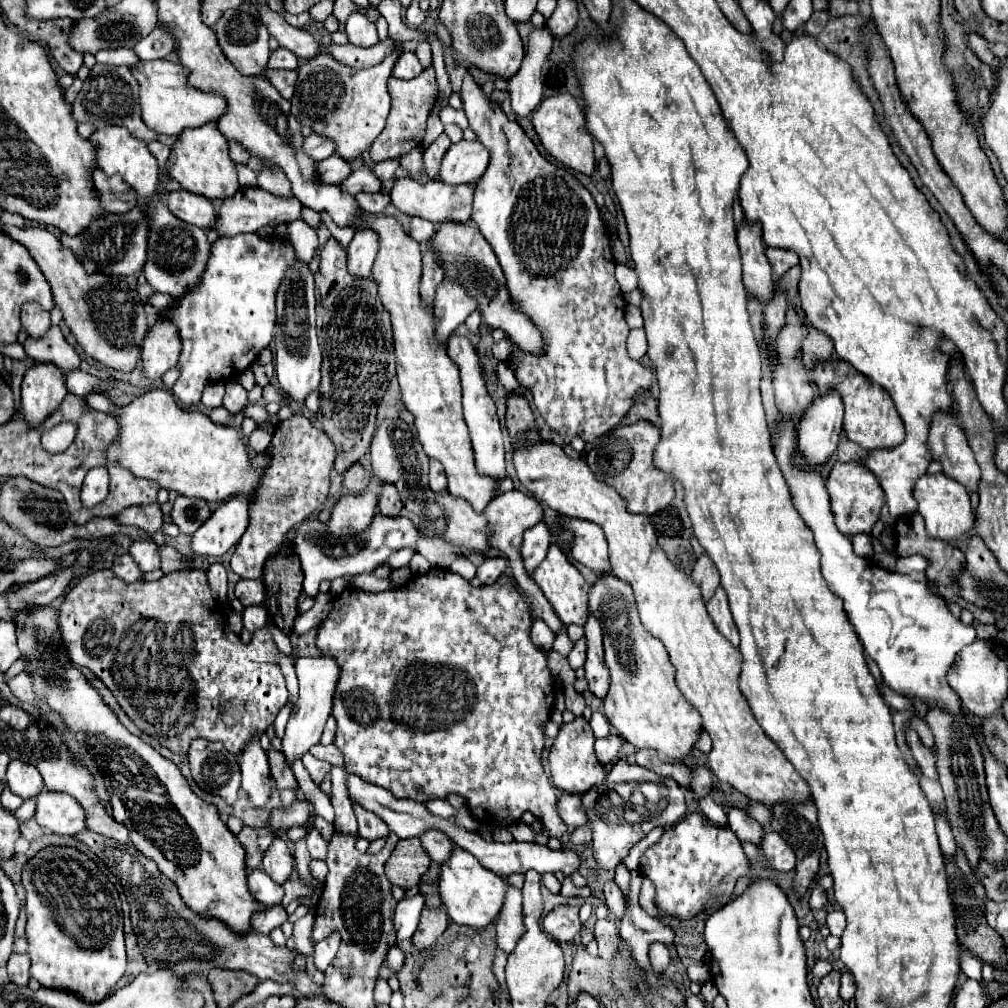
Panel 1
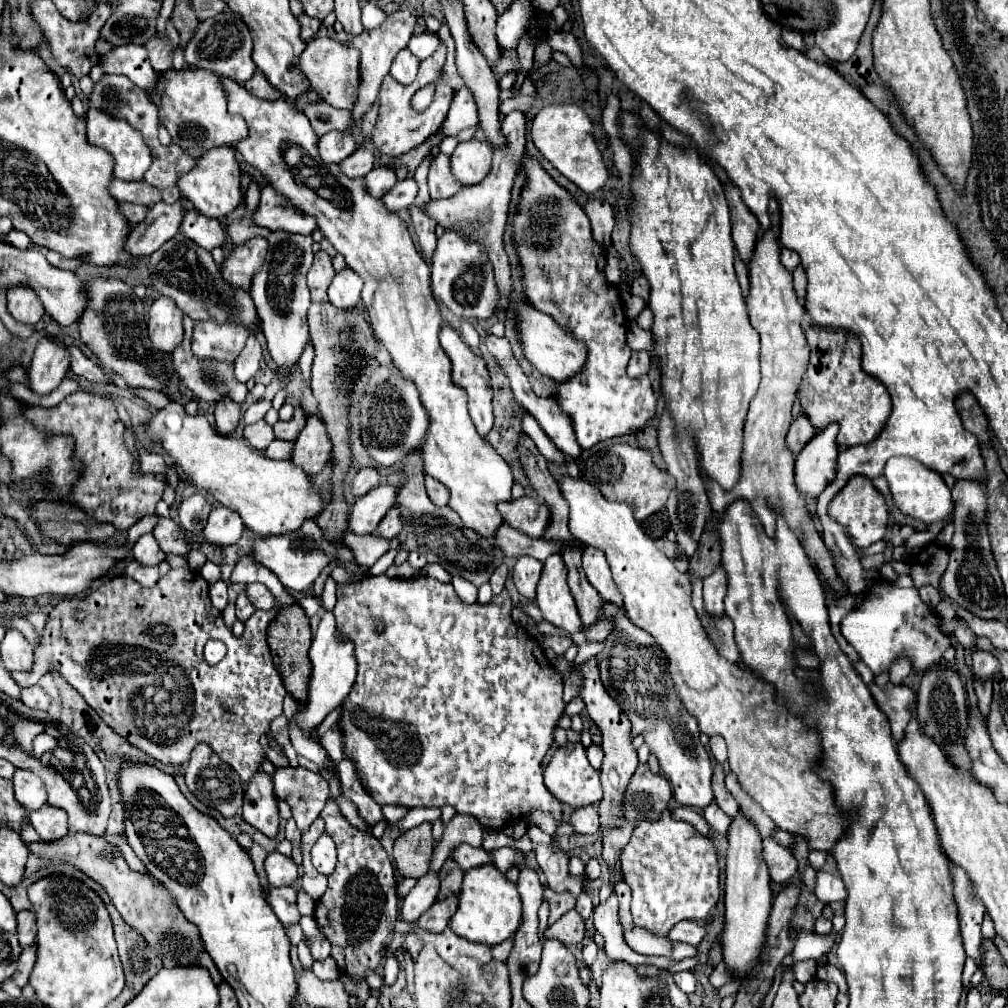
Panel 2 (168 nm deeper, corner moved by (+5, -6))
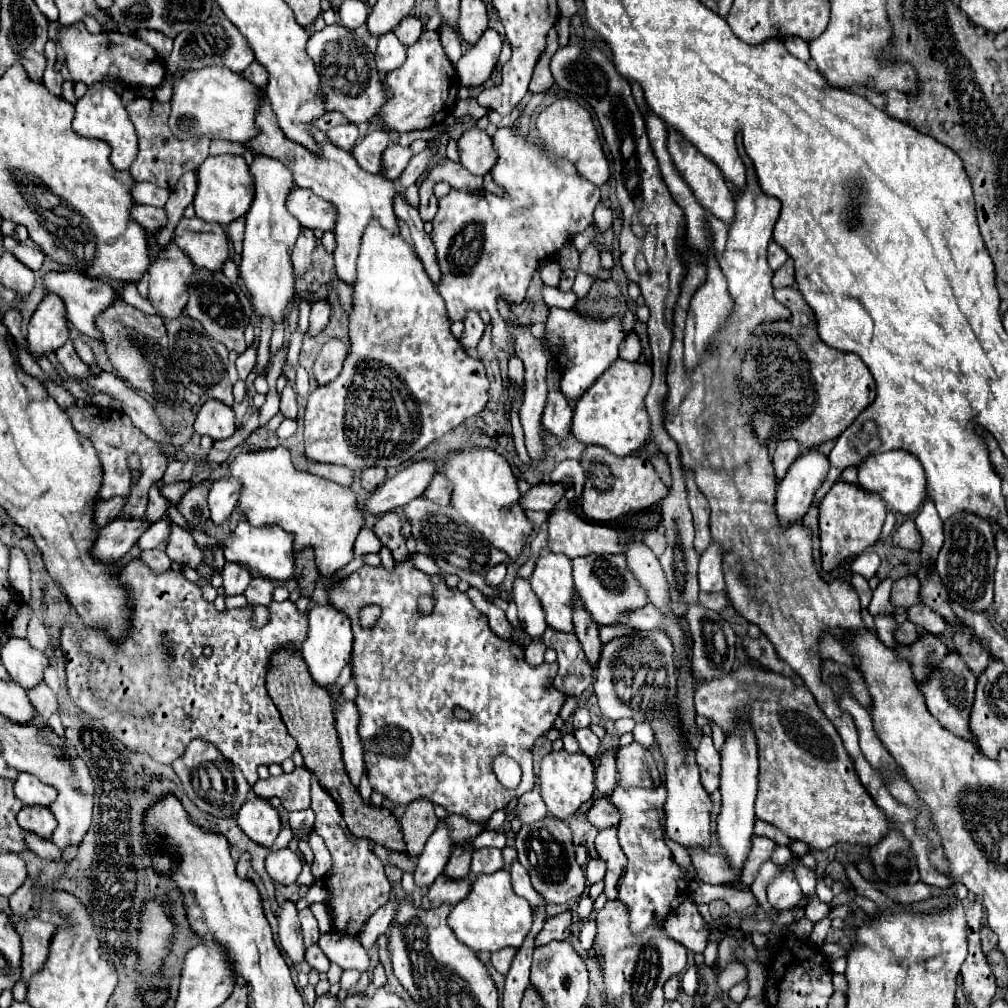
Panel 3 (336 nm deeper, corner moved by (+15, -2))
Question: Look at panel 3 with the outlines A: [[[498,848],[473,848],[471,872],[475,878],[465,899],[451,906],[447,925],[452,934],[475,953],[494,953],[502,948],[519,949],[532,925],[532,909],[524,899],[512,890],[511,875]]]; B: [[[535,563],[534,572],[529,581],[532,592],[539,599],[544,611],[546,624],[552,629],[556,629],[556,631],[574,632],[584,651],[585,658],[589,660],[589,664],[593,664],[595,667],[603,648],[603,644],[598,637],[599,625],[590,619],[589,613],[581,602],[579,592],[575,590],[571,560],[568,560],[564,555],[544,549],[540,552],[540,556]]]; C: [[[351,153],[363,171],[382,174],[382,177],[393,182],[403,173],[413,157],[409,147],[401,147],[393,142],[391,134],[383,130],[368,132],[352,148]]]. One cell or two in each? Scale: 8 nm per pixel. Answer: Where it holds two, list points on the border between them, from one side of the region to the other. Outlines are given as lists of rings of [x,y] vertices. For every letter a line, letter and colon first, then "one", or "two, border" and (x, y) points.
A: two, border (505, 867), (490, 872), (475, 876)
B: two, border (575, 590), (572, 593), (573, 631)
C: two, border (392, 141), (382, 151), (380, 156), (381, 173)

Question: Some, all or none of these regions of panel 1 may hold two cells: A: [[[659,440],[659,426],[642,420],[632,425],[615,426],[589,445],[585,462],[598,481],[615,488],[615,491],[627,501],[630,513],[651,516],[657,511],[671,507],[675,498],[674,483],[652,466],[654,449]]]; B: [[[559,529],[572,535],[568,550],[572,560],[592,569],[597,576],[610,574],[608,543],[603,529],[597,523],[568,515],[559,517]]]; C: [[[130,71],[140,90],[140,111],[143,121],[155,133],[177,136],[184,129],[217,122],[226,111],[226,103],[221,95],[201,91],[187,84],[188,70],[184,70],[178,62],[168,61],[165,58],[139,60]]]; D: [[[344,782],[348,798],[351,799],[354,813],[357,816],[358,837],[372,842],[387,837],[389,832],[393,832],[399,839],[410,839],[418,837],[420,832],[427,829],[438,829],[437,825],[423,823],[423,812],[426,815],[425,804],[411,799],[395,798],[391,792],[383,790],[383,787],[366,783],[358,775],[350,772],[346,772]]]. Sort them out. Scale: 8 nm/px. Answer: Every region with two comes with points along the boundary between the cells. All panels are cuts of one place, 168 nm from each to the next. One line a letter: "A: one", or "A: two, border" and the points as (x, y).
A: one
B: one
C: one
D: two, border (353, 804), (355, 803), (364, 809), (374, 812), (387, 825), (390, 831)

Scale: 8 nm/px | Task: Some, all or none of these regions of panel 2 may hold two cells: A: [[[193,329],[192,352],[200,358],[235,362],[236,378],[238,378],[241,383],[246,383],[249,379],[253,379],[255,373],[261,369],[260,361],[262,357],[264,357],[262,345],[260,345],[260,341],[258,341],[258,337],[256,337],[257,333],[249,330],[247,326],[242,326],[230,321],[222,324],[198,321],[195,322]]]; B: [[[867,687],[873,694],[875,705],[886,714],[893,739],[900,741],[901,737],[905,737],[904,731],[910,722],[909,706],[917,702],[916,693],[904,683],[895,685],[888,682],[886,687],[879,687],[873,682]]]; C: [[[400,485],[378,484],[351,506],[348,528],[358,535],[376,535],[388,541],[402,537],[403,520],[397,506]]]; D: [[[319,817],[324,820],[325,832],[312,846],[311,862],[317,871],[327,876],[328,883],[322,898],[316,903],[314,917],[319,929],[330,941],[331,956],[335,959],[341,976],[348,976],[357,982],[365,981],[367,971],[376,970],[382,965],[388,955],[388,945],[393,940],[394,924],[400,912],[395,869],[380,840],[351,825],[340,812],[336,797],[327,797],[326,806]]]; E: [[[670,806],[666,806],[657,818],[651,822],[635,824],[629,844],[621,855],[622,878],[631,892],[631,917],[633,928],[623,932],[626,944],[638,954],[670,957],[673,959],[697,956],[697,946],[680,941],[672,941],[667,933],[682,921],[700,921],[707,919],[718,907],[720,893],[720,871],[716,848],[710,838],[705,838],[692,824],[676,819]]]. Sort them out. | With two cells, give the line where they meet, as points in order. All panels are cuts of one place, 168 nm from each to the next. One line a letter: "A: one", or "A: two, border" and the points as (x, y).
A: two, border (252, 331), (248, 335), (235, 361)
B: one
C: two, border (396, 506), (379, 521), (374, 534)
D: two, border (324, 832), (333, 841), (336, 849), (336, 864), (327, 876)
E: two, border (633, 927), (637, 926), (654, 934), (666, 936)

